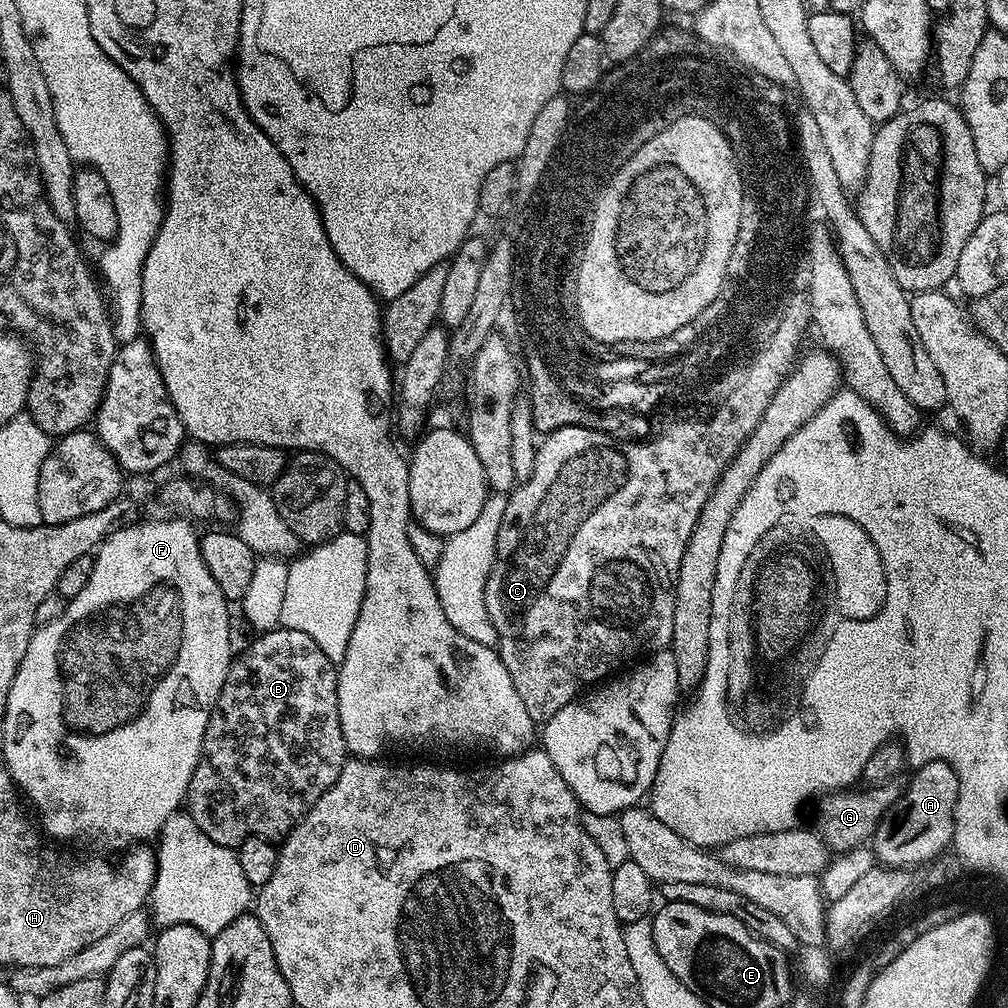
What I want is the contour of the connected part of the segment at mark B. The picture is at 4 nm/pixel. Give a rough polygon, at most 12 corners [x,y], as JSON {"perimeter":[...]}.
{"perimeter":[[277,626],[228,667],[186,811],[287,837],[346,759],[338,668]]}

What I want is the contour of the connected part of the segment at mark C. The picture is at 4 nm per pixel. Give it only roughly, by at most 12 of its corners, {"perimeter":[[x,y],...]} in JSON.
{"perimeter":[[770,398],[644,447],[539,441],[484,587],[526,714],[674,634]]}

